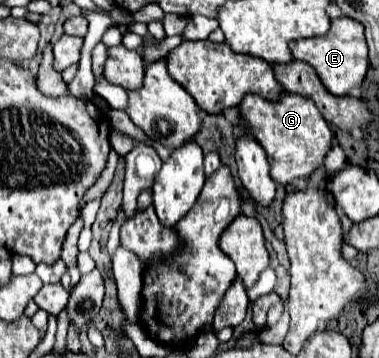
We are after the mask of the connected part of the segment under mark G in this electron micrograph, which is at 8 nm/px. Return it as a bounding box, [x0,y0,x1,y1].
[239,93,333,185]

